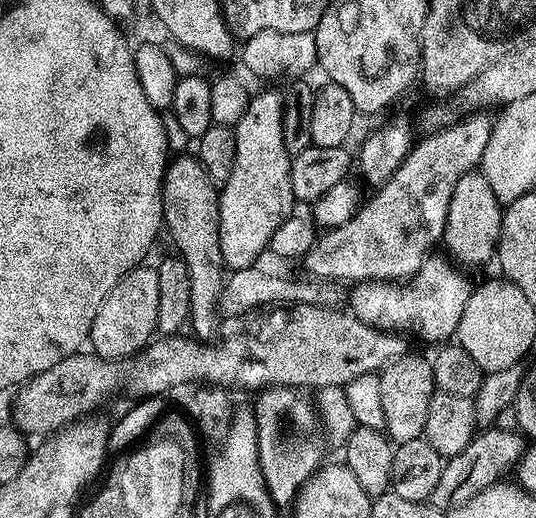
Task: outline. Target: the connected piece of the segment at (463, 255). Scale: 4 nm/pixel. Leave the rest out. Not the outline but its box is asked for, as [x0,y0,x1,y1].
[443,172,501,263]

